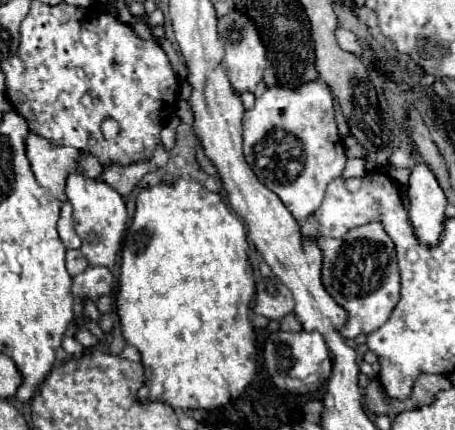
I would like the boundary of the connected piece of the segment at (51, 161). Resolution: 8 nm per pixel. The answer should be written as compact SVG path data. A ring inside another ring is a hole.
M29 134L27 138L27 158L31 162L35 180L43 188L51 190L51 194L61 202L67 202L65 184L67 178L77 172L79 156L81 154L75 148L53 146L49 140L37 134Z

